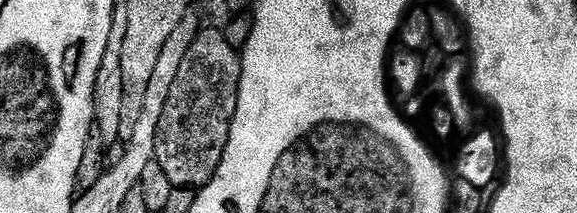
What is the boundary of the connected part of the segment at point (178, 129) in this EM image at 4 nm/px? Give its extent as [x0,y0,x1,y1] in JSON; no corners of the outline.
[154,29,242,188]

